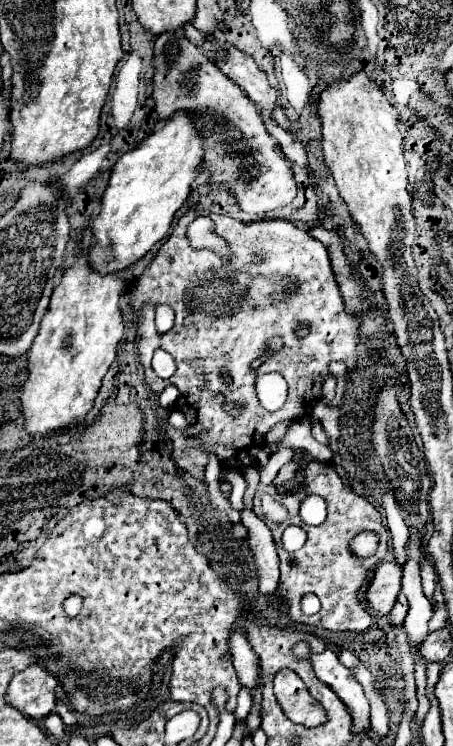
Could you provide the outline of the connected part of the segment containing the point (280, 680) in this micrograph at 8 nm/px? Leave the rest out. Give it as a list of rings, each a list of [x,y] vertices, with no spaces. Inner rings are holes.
[[[282,669],[274,677],[274,689],[280,697],[284,715],[304,727],[324,725],[326,713],[324,707],[310,695],[304,681],[290,669]]]

